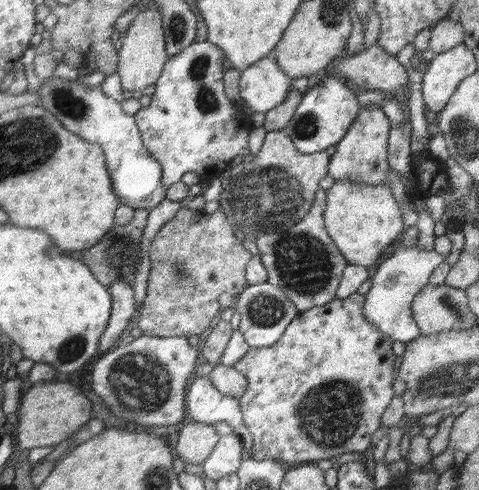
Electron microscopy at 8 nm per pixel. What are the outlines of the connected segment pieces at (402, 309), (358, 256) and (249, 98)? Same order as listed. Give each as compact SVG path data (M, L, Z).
M417 243L397 246L392 256L386 258L372 276L372 285L365 295L365 319L392 340L406 344L420 337L421 331L413 316L413 300L422 288L428 286L428 278L444 259L435 249L421 249Z
M336 179L330 192L330 204L325 208L325 227L330 228L329 236L341 249L350 264L370 267L380 256L380 250L390 246L398 234L404 232L402 212L390 194L388 186L360 186L358 181Z
M273 55L255 63L241 73L241 99L256 112L268 112L282 104L290 90L290 75L273 59Z

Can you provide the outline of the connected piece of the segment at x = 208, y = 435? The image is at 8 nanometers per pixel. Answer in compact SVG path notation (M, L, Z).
M188 421L178 434L175 450L186 463L199 465L213 455L221 436L213 423Z

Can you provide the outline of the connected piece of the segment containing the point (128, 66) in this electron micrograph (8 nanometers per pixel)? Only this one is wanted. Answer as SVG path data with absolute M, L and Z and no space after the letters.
M156 5L142 11L129 28L120 43L120 61L118 72L122 75L123 86L129 91L142 91L148 86L156 85L162 78L170 56L167 48L168 38L164 28L164 16Z

